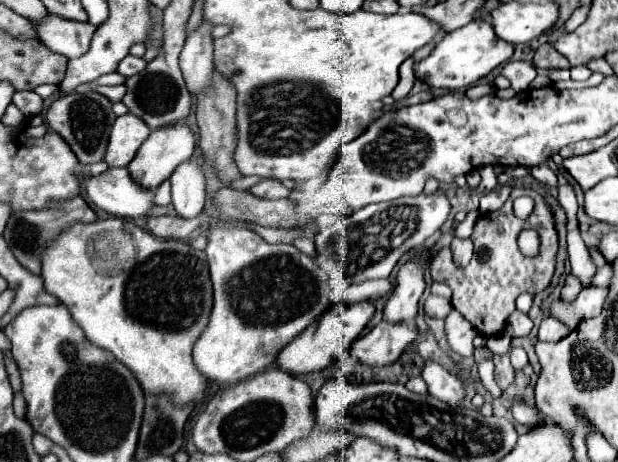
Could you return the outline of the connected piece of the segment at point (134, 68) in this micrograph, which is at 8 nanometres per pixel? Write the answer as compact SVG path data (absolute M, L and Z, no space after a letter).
M126 56L120 64L118 64L118 74L122 74L124 78L130 78L138 72L142 72L146 68L146 60L144 58L136 58L136 56Z

